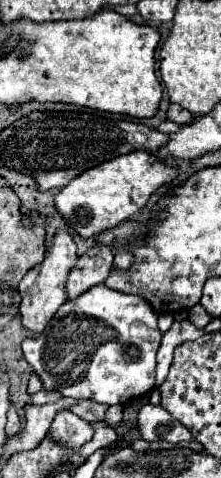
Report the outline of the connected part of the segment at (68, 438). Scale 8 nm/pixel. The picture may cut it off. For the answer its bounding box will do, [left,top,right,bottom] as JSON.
[51,410,93,448]

